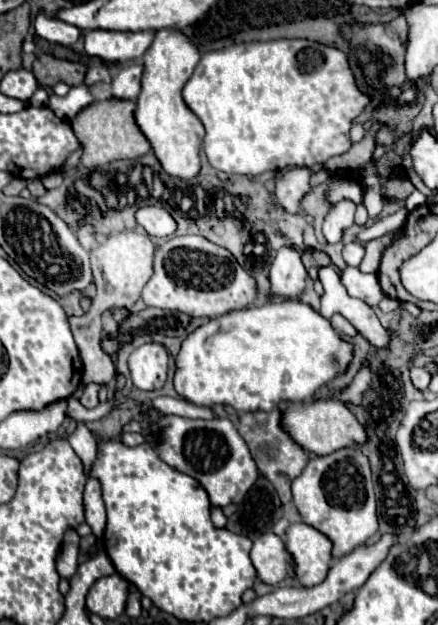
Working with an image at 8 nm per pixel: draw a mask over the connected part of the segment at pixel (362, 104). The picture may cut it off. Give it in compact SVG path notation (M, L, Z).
M309 39L251 41L207 51L187 81L183 99L205 125L203 151L209 163L219 171L237 175L261 175L285 167L313 167L323 165L335 155L343 155L351 149L349 131L353 119L373 103L373 97L359 89L347 55Z

